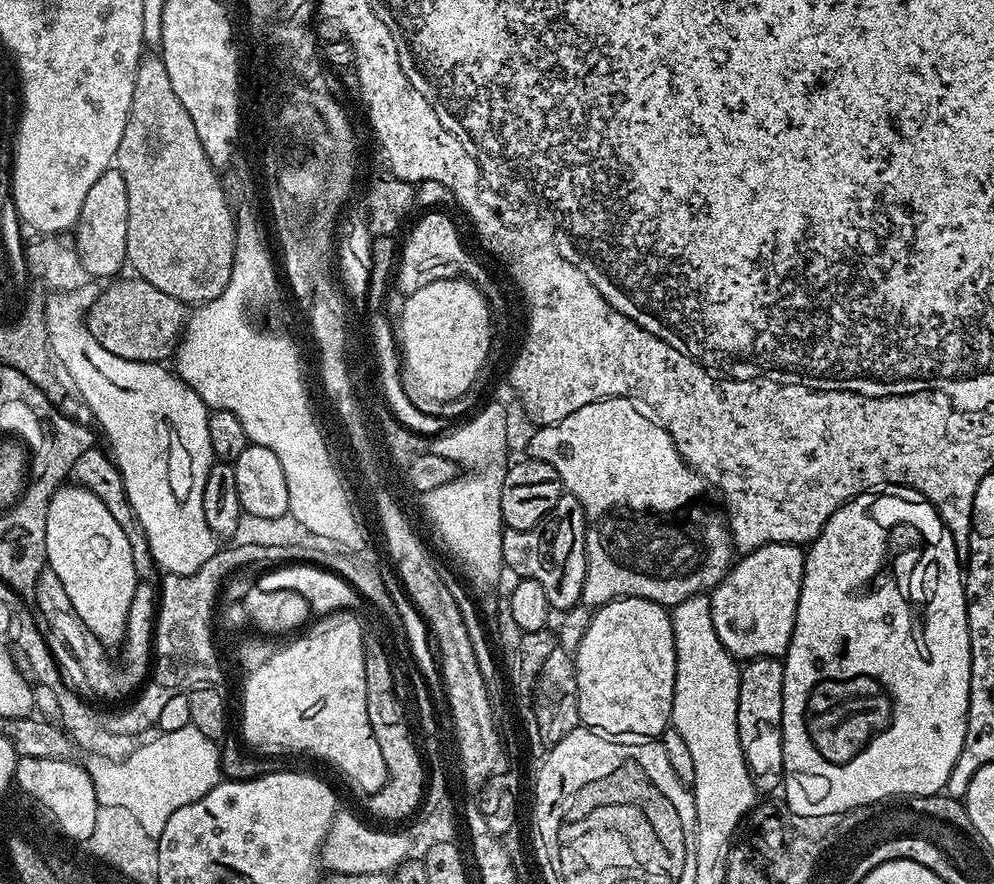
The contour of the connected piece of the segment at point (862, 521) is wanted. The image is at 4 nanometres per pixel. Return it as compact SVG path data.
M848 501L842 505L838 510L834 510L834 514L830 514L830 518L826 522L826 526L820 531L820 535L812 541L810 547L807 549L804 558L804 573L802 574L802 586L798 594L798 610L794 618L794 630L790 638L790 646L787 652L784 653L782 659L784 662L784 681L782 682L782 754L784 755L784 782L782 785L782 793L784 792L783 803L794 814L799 816L810 816L815 813L831 812L835 814L838 811L850 810L851 807L856 806L876 806L879 800L888 800L891 796L907 796L913 798L915 796L934 796L944 792L946 782L950 778L950 770L954 770L954 762L958 762L958 754L962 754L962 746L966 742L966 726L968 725L968 707L970 706L970 678L972 677L972 643L970 642L970 630L968 629L968 599L964 593L964 577L965 573L962 571L962 556L956 551L956 543L954 538L944 540L942 544L936 546L934 554L936 554L936 562L894 562L898 558L890 560L890 576L886 578L874 578L872 580L872 568L880 562L878 556L882 556L884 550L884 540L886 540L886 528L890 528L890 522L896 518L900 518L900 508L896 506L896 512L884 512L884 514L876 514L862 508L860 502Z

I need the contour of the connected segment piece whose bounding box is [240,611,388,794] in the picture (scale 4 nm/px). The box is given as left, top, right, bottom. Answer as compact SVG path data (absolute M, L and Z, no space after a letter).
M351 611L333 612L331 615L319 617L315 622L316 628L309 630L305 636L300 636L295 640L289 639L288 652L280 652L276 660L268 660L260 672L250 674L243 681L244 684L244 717L240 720L240 728L244 731L242 740L245 745L253 749L260 748L281 748L284 752L305 752L308 756L317 756L320 760L325 760L328 764L333 764L358 791L363 794L377 792L384 783L388 775L386 774L386 762L382 758L382 749L378 746L378 741L374 739L374 734L370 730L370 714L366 714L366 667L364 663L364 644L366 634L364 628L360 625L360 620Z

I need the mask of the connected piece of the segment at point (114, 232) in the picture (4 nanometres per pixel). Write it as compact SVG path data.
M115 166L107 168L86 190L86 202L80 204L80 217L74 225L76 242L74 249L81 266L89 277L117 275L120 267L125 267L128 259L126 250L126 218L128 217L128 203L126 202L126 182Z

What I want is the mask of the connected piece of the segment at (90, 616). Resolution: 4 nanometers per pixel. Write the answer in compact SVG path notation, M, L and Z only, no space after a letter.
M61 486L48 500L46 510L46 564L58 574L62 590L94 638L106 646L119 645L126 634L130 602L137 586L134 554L126 530L118 526L114 514L90 490Z

